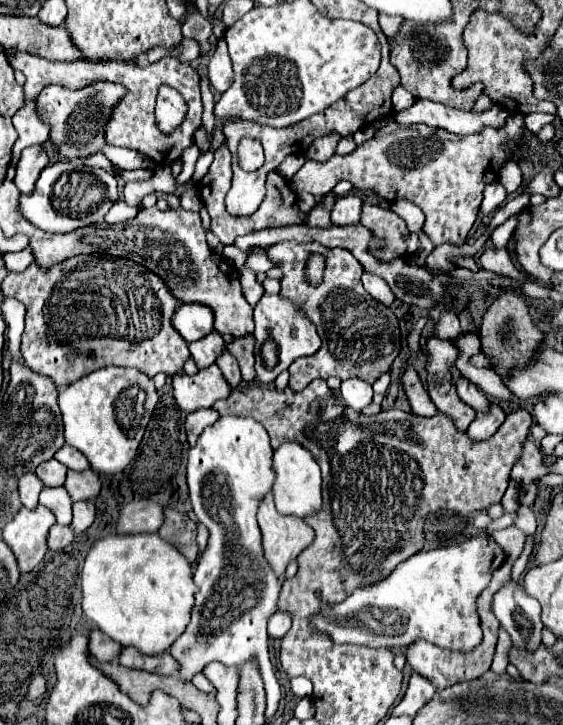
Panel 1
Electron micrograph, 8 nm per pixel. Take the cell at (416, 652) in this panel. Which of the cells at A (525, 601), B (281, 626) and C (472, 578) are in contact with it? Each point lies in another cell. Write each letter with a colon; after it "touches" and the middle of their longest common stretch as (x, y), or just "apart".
A: touches (492, 602)
B: apart
C: touches (477, 618)

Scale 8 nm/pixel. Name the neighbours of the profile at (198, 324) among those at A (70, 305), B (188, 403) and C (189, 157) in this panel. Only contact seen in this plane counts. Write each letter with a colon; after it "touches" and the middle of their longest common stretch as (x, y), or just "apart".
A: touches (175, 329)
B: apart
C: apart

